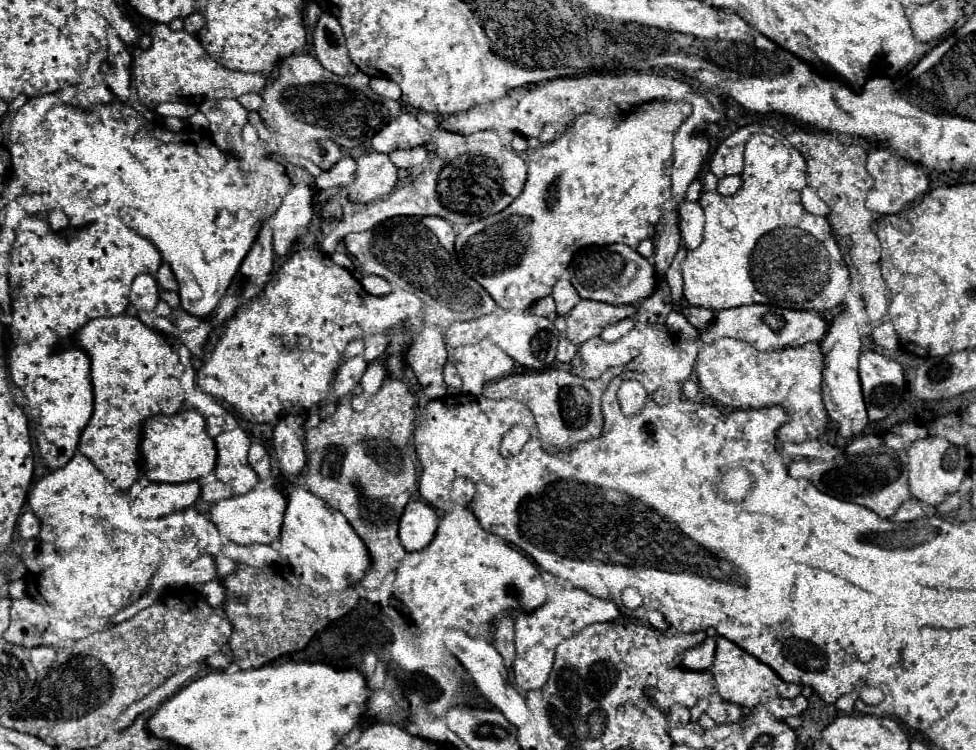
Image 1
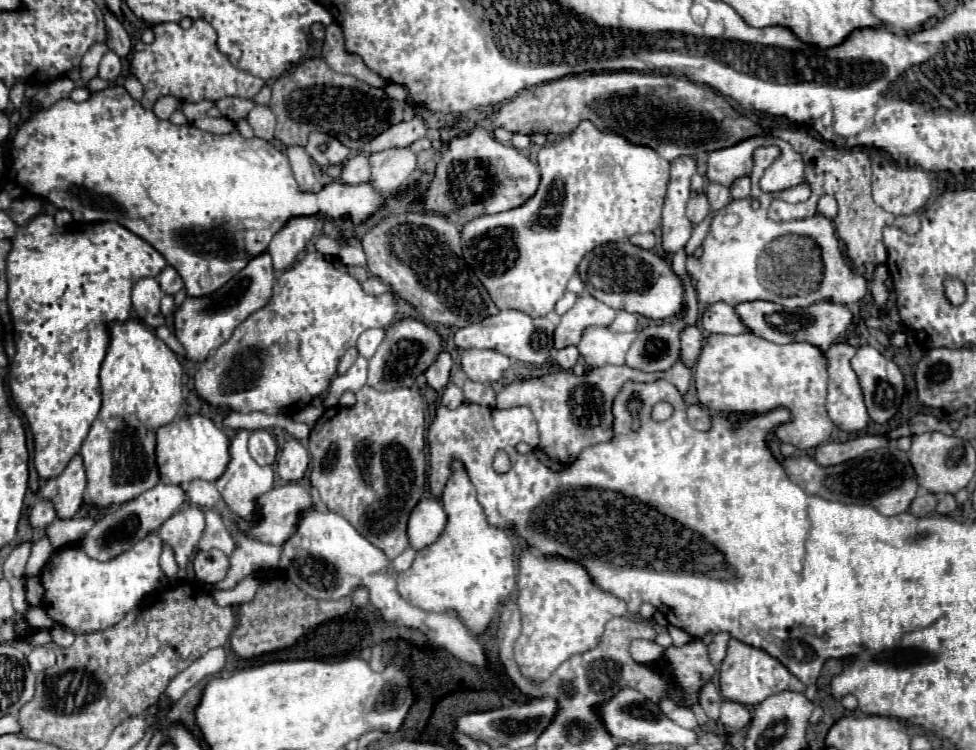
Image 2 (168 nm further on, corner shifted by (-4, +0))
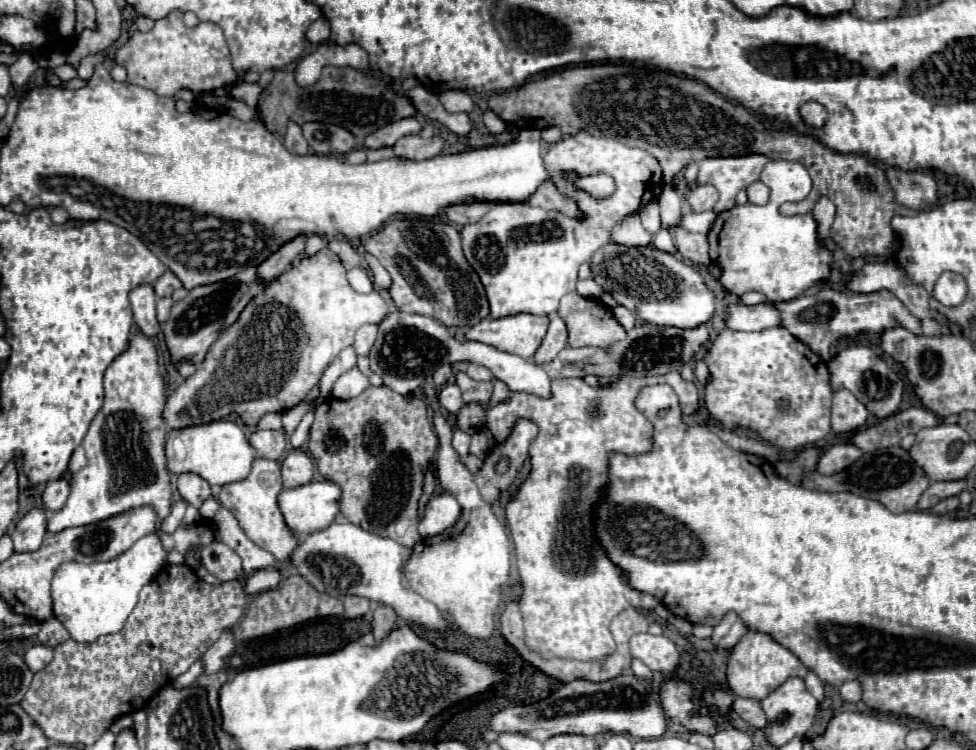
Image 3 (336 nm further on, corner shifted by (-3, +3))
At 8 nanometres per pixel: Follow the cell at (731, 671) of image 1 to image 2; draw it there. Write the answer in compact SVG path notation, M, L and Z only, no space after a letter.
M730 639L728 653L720 665L720 691L724 699L736 701L742 705L758 705L764 699L768 699L770 695L776 695L786 689L804 693L806 685L800 679L796 679L778 659L770 657L766 651L754 649L742 641Z

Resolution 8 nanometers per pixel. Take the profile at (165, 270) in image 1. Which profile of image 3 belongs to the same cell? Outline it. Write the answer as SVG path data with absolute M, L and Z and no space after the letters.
M169 270L153 284L153 290L155 290L155 296L157 296L157 298L171 296L177 288L181 288L181 282L179 282L179 278L177 278L173 272L169 272Z

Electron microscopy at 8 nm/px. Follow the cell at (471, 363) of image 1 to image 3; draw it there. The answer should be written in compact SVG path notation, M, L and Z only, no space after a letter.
M467 364L467 374L475 380L493 380L495 378L491 374L491 370L487 370L485 366L479 366L479 364Z

